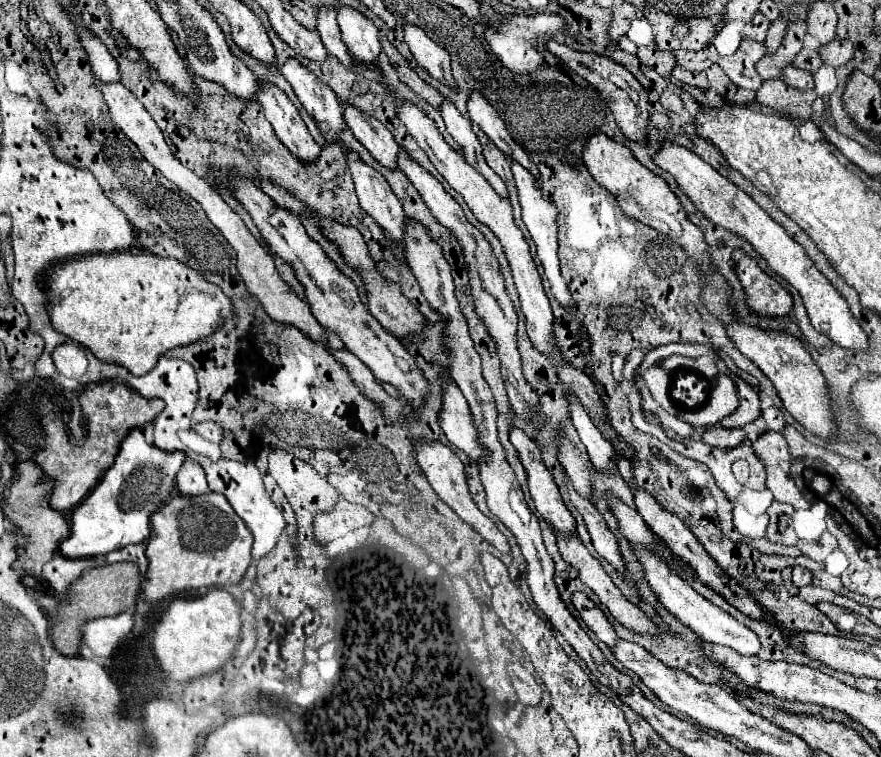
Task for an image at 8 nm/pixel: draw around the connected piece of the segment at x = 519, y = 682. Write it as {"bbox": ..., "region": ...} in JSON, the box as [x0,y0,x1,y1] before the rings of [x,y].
{"bbox":[509,663,541,705],"region":[[[515,663],[515,665],[509,665],[509,675],[511,675],[519,701],[523,701],[525,705],[535,705],[541,701],[541,687],[537,685],[531,673],[527,673],[521,665]]]}

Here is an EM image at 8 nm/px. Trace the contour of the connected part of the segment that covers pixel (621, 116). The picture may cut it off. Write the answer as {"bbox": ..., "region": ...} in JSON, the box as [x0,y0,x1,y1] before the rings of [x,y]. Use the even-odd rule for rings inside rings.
{"bbox":[547,41,649,145],"region":[[[549,41],[547,43],[547,49],[553,51],[557,57],[561,57],[563,63],[571,71],[575,71],[577,75],[581,75],[583,79],[587,79],[595,89],[599,89],[599,93],[607,101],[607,105],[609,105],[609,109],[611,109],[611,113],[613,113],[619,129],[623,131],[623,135],[629,141],[647,145],[647,123],[649,123],[649,101],[647,101],[647,93],[641,87],[641,83],[623,65],[619,65],[613,59],[603,57],[603,55],[573,51],[573,49],[569,49],[569,47],[561,45],[561,43],[555,43],[555,41]]]}

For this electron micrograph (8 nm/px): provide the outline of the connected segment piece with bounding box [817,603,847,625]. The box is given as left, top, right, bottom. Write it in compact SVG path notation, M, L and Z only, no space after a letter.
M819 603L817 605L819 607L819 611L823 611L835 625L839 623L839 617L843 615L843 613L847 613L845 609L841 609L841 607L837 607L837 605L833 605L833 603Z

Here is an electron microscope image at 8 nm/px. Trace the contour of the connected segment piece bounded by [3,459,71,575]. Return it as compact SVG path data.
M27 459L17 463L17 473L19 481L11 487L9 499L3 501L3 513L17 527L17 531L27 537L15 567L25 569L31 575L31 571L41 571L41 567L57 555L59 543L71 533L71 529L65 515L49 505L49 497L53 493L53 481L43 475L41 467L35 461Z

